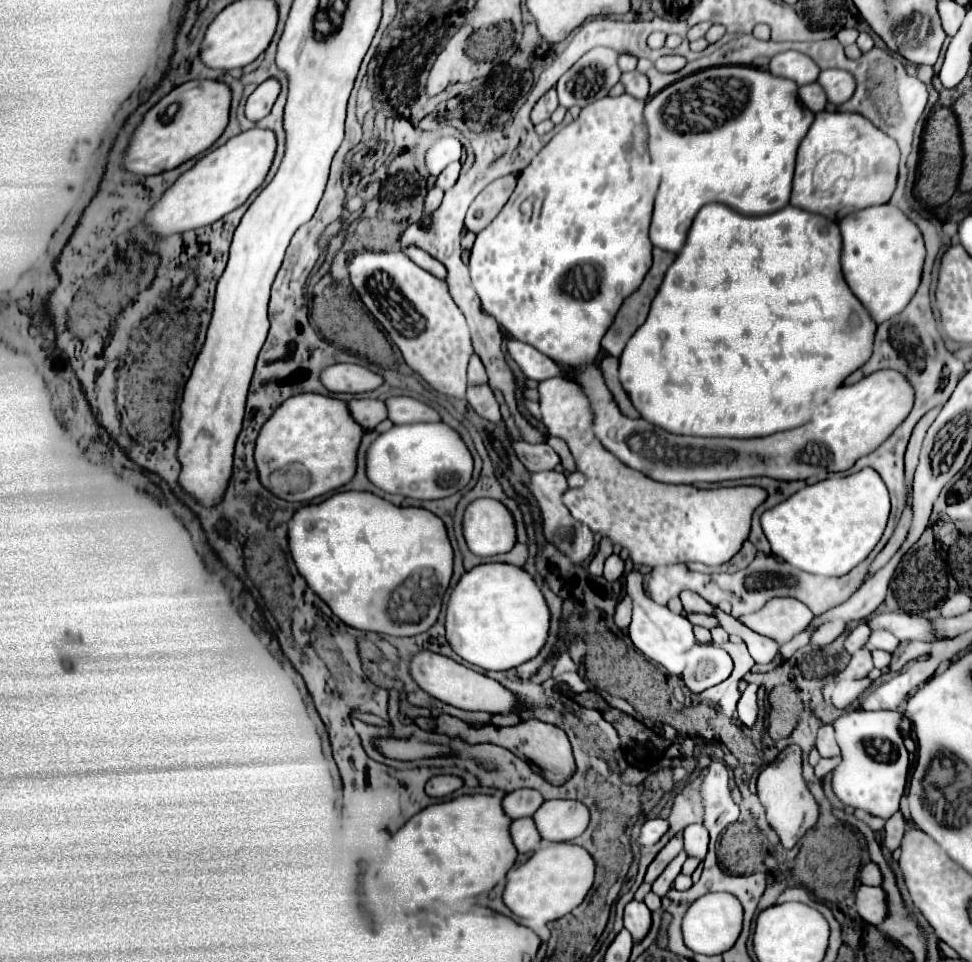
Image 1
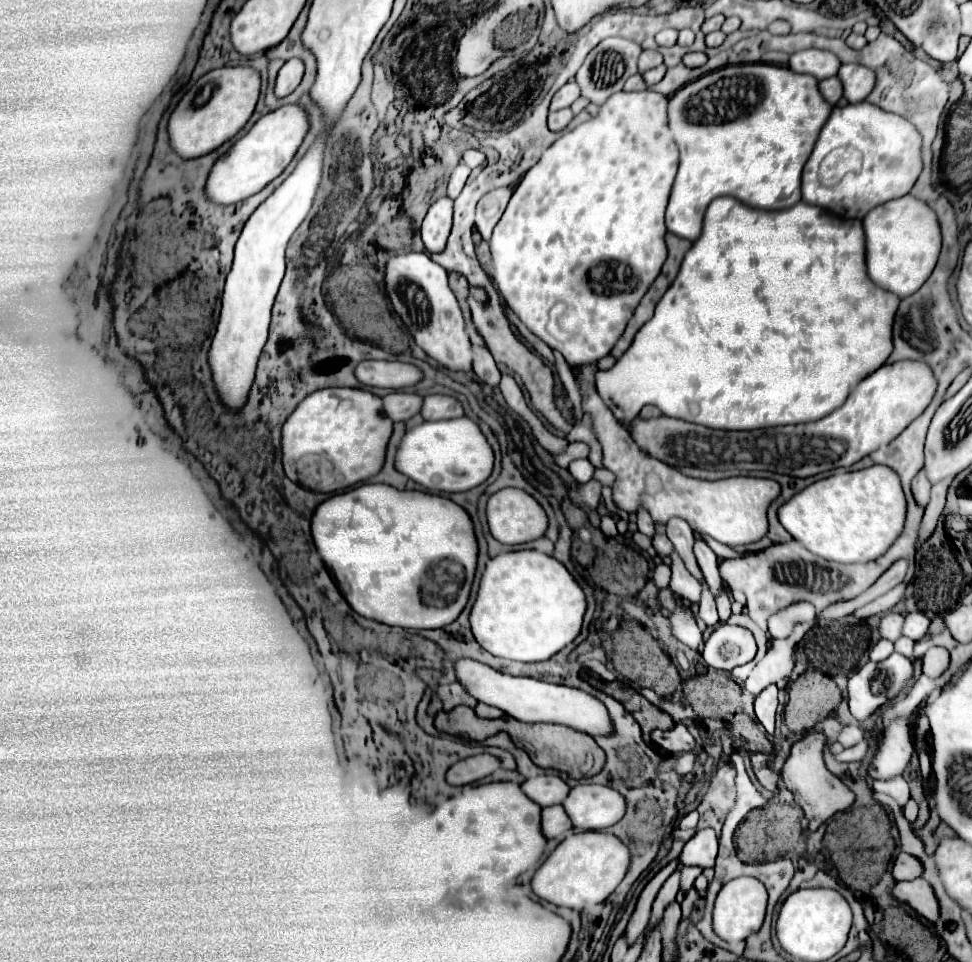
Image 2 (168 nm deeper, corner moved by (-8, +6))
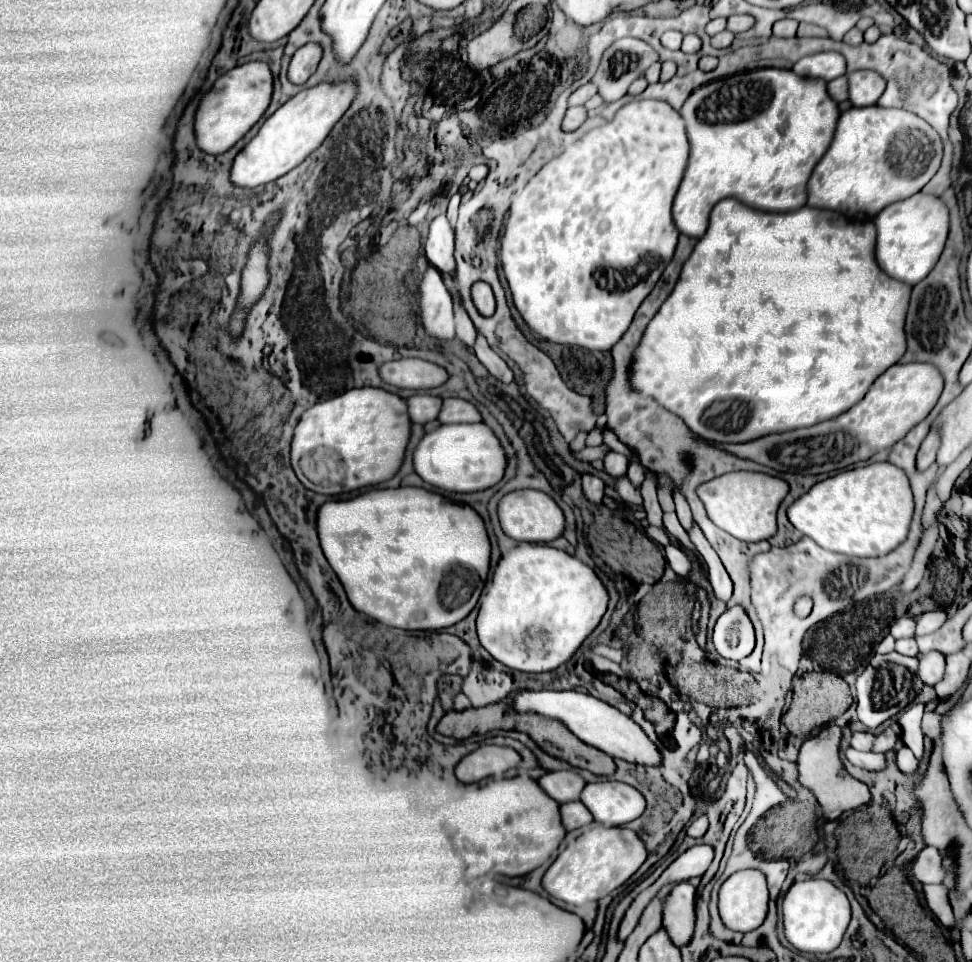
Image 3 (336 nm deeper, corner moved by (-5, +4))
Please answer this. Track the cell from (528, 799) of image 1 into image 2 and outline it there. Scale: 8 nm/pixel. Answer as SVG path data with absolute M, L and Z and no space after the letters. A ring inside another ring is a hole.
M537 776L537 778L529 778L521 784L523 792L537 804L541 806L553 806L553 804L561 804L565 800L565 796L569 796L569 784L563 782L559 776Z

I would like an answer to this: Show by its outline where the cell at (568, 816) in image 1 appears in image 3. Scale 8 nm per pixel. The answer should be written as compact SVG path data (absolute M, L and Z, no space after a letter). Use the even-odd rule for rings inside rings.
M622 782L586 784L580 802L590 810L594 822L604 826L624 826L644 812L644 798Z

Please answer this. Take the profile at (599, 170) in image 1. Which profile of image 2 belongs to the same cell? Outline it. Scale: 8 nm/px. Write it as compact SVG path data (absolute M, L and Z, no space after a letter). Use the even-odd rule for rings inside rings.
M651 90L643 92L617 92L613 94L603 106L601 112L591 118L589 122L583 122L575 130L563 134L551 148L547 148L541 156L541 160L523 176L519 186L515 188L501 220L497 222L489 248L491 248L491 258L493 258L493 282L507 302L507 306L513 308L513 312L525 322L525 326L539 336L547 346L559 350L563 358L569 364L587 364L587 362L597 362L605 358L615 342L621 338L625 332L627 322L631 320L637 304L649 290L649 286L655 282L655 278L661 272L663 262L667 260L667 244L665 244L665 208L669 200L669 192L679 168L679 148L677 142L673 140L667 124L667 96L661 96Z

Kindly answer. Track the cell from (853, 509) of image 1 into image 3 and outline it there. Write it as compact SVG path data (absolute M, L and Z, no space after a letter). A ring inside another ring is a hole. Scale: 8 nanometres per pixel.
M888 462L870 464L830 476L810 488L788 508L788 520L818 546L846 556L884 556L906 540L914 512L906 474Z

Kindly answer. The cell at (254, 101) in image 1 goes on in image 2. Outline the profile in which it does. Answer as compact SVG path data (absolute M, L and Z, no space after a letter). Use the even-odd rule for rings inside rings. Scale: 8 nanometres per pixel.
M299 58L287 60L283 64L283 68L279 70L279 76L277 76L277 82L275 82L275 94L281 96L281 98L291 94L299 86L303 74L305 74L303 60L299 60Z

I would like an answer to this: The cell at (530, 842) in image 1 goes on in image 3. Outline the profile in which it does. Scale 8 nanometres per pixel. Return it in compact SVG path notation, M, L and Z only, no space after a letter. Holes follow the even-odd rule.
M566 802L566 806L560 806L560 816L566 832L592 824L590 812L582 806L582 802Z

